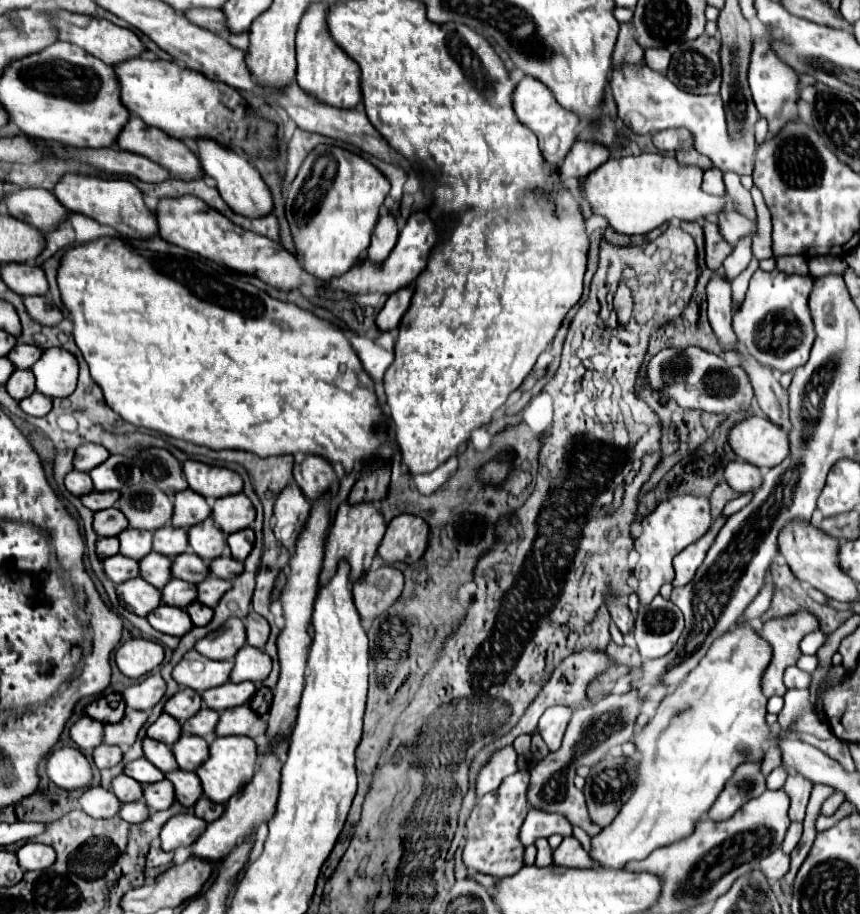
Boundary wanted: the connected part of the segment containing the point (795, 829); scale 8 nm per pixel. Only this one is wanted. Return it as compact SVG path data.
M791 822L791 826L789 826L789 830L787 830L787 834L785 834L785 840L783 840L783 852L791 852L795 846L797 846L797 842L799 842L799 838L801 838L801 832L803 832L803 824L801 822Z

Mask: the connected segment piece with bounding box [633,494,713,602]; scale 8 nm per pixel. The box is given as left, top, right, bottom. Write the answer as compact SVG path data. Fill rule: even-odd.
M677 494L663 500L649 516L641 522L641 534L635 538L635 550L639 552L639 562L633 570L637 578L637 596L641 602L651 602L659 588L667 582L673 582L673 556L679 554L685 546L699 540L709 526L713 524L709 496L693 496L693 494Z

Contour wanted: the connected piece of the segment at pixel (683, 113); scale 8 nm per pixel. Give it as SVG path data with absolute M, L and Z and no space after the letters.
M643 62L619 64L611 74L609 88L617 104L617 118L627 128L631 128L633 134L655 134L665 128L687 128L693 136L695 150L711 158L713 166L717 166L723 172L733 170L737 174L751 174L755 146L743 146L741 140L729 136L725 110L719 96L695 96L683 92L677 86L673 86L669 78L651 70Z

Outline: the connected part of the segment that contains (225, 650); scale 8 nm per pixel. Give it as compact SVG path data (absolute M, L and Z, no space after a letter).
M229 618L221 628L197 640L195 650L211 660L231 660L245 644L245 626L239 618Z

